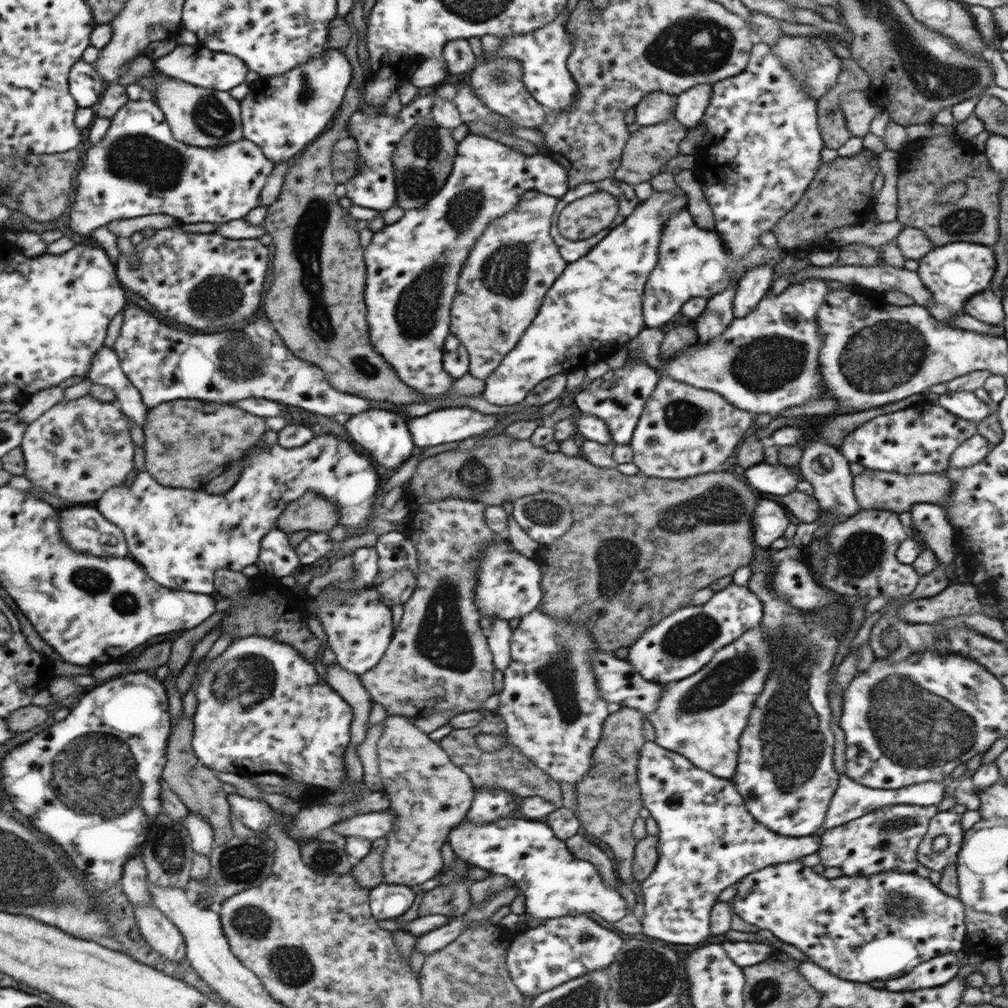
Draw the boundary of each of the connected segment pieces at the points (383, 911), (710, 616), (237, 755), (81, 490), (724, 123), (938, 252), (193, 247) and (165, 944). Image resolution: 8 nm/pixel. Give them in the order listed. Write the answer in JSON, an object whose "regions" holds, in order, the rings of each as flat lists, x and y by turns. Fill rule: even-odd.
{"regions":[[[382,882,370,889,369,905,377,920,396,919,412,906,414,898,412,887]],[[732,582,724,590,713,593,706,604,700,606,685,604,670,616,660,620,658,624,651,626,646,632,642,632,638,641,629,647,626,661,633,666,638,675,642,675,642,678,649,682,658,684,662,682,662,685,667,685,673,681,682,681,708,665,721,648,738,640,747,630,759,626,762,617,762,601,747,586,739,586]],[[252,635,236,639,230,646,216,658,210,660,206,670,202,672,202,663,196,664,196,672,192,676,192,685,196,686,196,713,193,724,193,751,198,760,207,768,218,772,229,772,241,777,258,777,262,774,276,772,278,774,290,776,298,783,306,783,312,787,330,789,336,785,346,774,346,765,344,764,344,750,351,744,351,722,353,721,353,709,349,704,334,690,325,678,322,678,316,671,315,666,300,656,294,647,274,642,274,639,263,637,262,635]],[[88,394,55,404,25,428,20,447,25,458,23,475,34,486,40,486,44,492,58,496,71,506,74,502,94,504,108,489,124,483,126,476,134,468,134,446,122,413,114,404]],[[756,43,751,50,751,55,746,68,736,76,725,78,724,80,712,83,712,98,708,108,705,110,702,121,706,125,706,135,697,147,696,156,698,165,694,166,693,172,697,180,702,185,704,197,714,212,715,228,714,231,720,234,720,240,724,242,726,250,729,251,733,259,741,259,754,246,760,245,760,236,767,231,772,231,779,220,785,218,787,214,800,201,800,198,808,190,808,185,813,182,821,162,821,150,825,147,820,131,818,129,817,102,809,93,809,90,797,80,791,70,783,66,781,58,778,58,766,43]],[[954,242,930,250,919,260,916,270,936,303,927,308,928,313,938,322,952,326,949,322,956,315,965,314,964,305,970,298,990,288,996,267,997,258,993,248,979,243]],[[178,222,156,231,151,238,144,237,134,248,140,266,132,269,121,255,118,278,122,286,144,298,162,318,216,334,245,328,244,324,256,316,270,262,270,250,258,238,234,240,215,233,189,234]],[[153,903,135,909,135,920,146,942,168,960,185,960,185,940,176,925]]]}

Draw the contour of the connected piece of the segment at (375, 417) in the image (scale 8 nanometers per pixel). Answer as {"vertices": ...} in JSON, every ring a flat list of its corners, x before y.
{"vertices":[[372,408,360,414,352,414,346,430,363,452,371,456,375,466,382,472,397,469,412,456,415,445,406,422,404,417,398,416,398,412]]}

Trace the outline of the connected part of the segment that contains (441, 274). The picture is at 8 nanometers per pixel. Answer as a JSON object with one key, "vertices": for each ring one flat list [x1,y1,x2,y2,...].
{"vertices":[[471,133,457,143,456,150,453,170,442,190,421,208,406,210,395,224,385,225,374,235,363,254,367,270,364,298,370,342,402,382,432,398,443,395,454,382,443,369,443,346,451,333,450,310,456,296,459,272,476,240,491,220,514,210,524,194,537,191,560,199,568,191,566,170,547,152,525,155,484,135]]}

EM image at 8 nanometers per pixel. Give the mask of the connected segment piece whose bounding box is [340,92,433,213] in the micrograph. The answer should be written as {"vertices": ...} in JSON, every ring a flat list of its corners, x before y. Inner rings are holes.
{"vertices":[[421,92,411,103,405,105,396,114,396,117,388,117,383,113,376,116,367,116,365,112,357,110,350,117,347,123,348,136,357,140,361,160,358,161,354,177,344,183,341,188,341,195,346,196,352,204,362,208,370,208,380,213,393,208,396,205,396,181,394,181,394,163,392,163,392,153,396,150,396,145,400,142,403,134,406,134,420,117,433,119,432,116,433,96,426,92]]}

